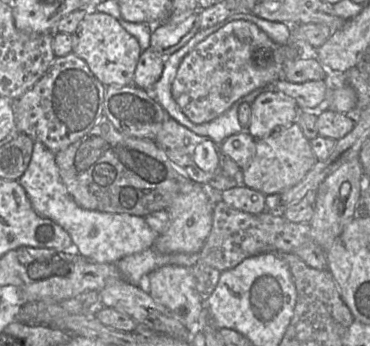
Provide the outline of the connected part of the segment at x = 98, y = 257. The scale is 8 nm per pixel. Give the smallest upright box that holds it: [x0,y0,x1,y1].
[18,141,159,264]

